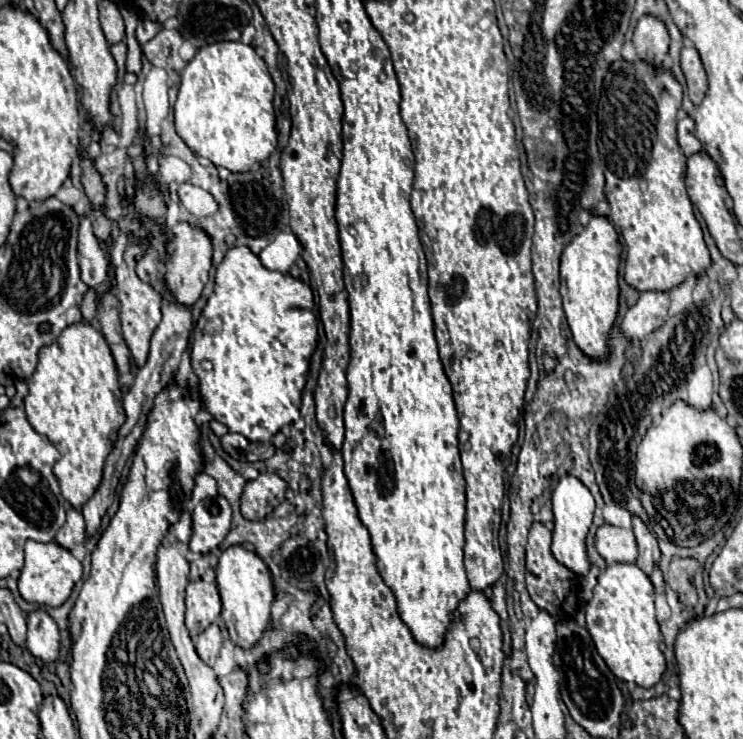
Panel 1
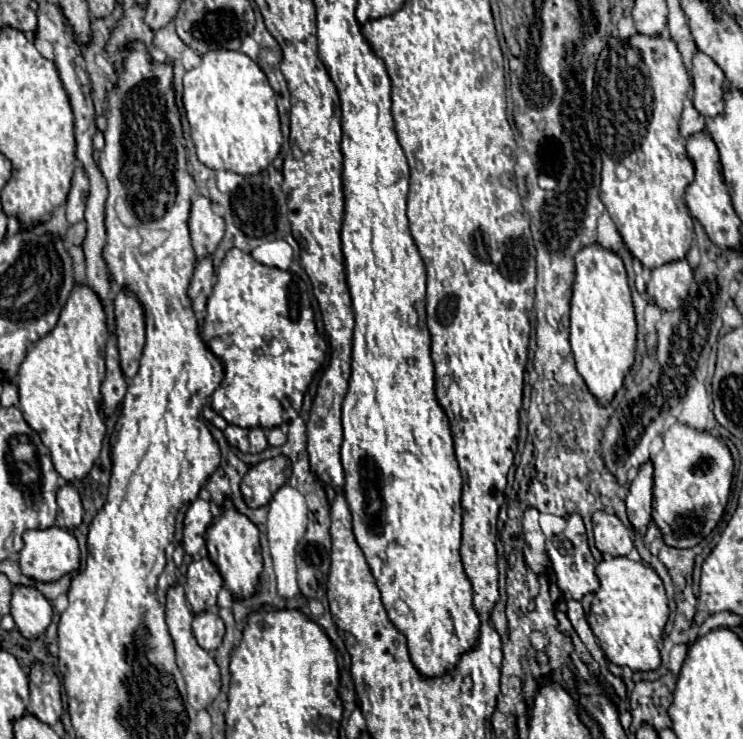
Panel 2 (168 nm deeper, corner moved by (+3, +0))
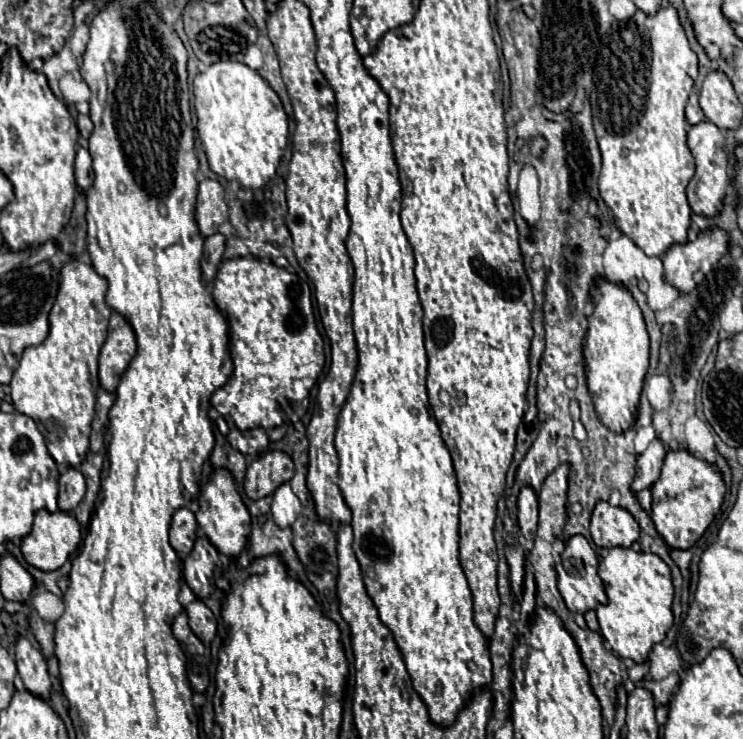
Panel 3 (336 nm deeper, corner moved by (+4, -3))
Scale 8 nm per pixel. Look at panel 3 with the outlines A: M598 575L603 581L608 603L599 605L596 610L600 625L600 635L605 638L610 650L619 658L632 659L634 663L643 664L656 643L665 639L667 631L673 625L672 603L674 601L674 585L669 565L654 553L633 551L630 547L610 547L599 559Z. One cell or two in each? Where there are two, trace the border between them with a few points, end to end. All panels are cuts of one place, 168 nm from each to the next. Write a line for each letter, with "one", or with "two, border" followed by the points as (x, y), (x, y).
A: one

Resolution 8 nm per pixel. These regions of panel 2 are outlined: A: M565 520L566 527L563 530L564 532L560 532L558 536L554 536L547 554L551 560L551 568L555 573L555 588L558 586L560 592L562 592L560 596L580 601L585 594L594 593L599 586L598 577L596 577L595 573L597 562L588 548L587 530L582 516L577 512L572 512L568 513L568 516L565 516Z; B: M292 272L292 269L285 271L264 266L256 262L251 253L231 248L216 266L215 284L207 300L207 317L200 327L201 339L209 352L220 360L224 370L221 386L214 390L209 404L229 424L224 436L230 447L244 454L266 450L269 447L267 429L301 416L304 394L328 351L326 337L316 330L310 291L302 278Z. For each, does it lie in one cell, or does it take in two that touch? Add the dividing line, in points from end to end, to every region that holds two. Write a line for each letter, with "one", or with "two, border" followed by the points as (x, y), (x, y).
A: one
B: two, border (229, 425), (233, 424), (245, 428), (258, 426), (265, 430)

